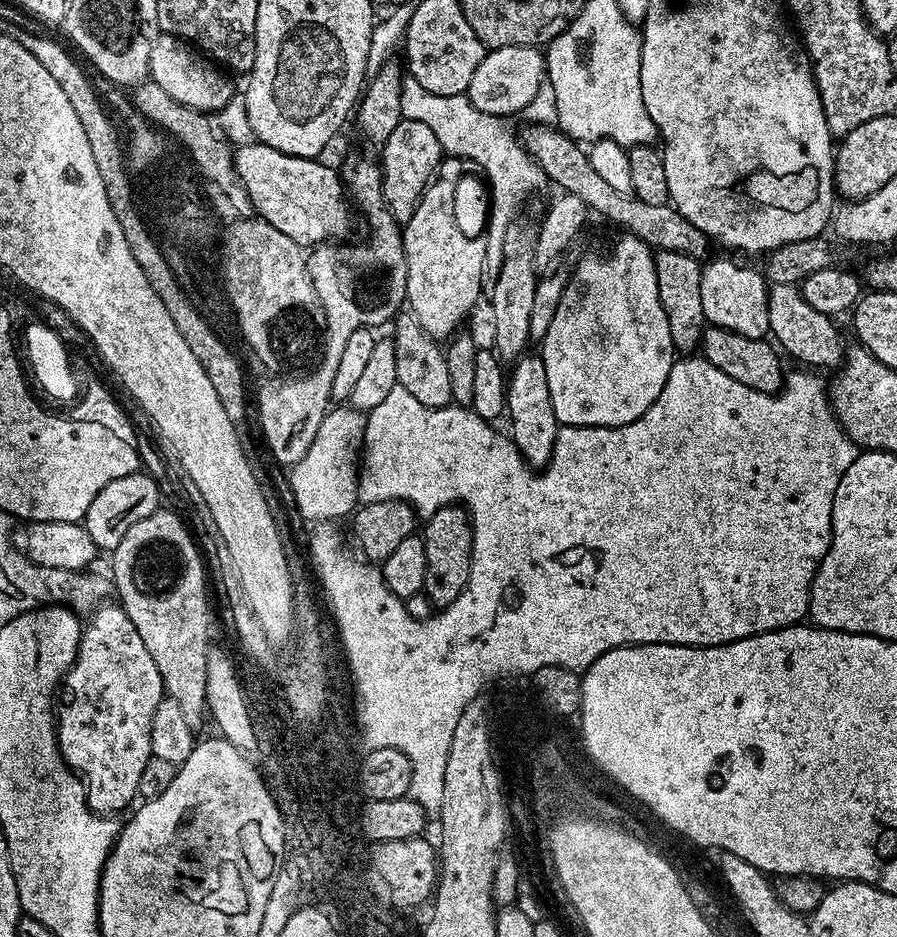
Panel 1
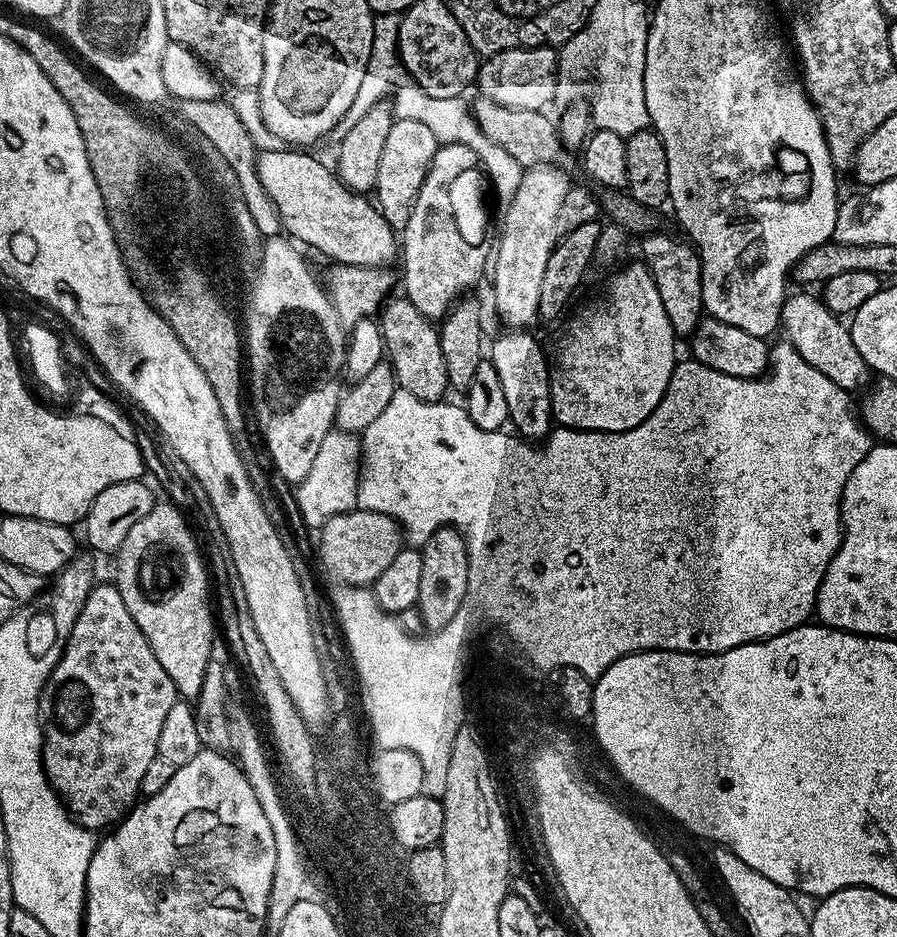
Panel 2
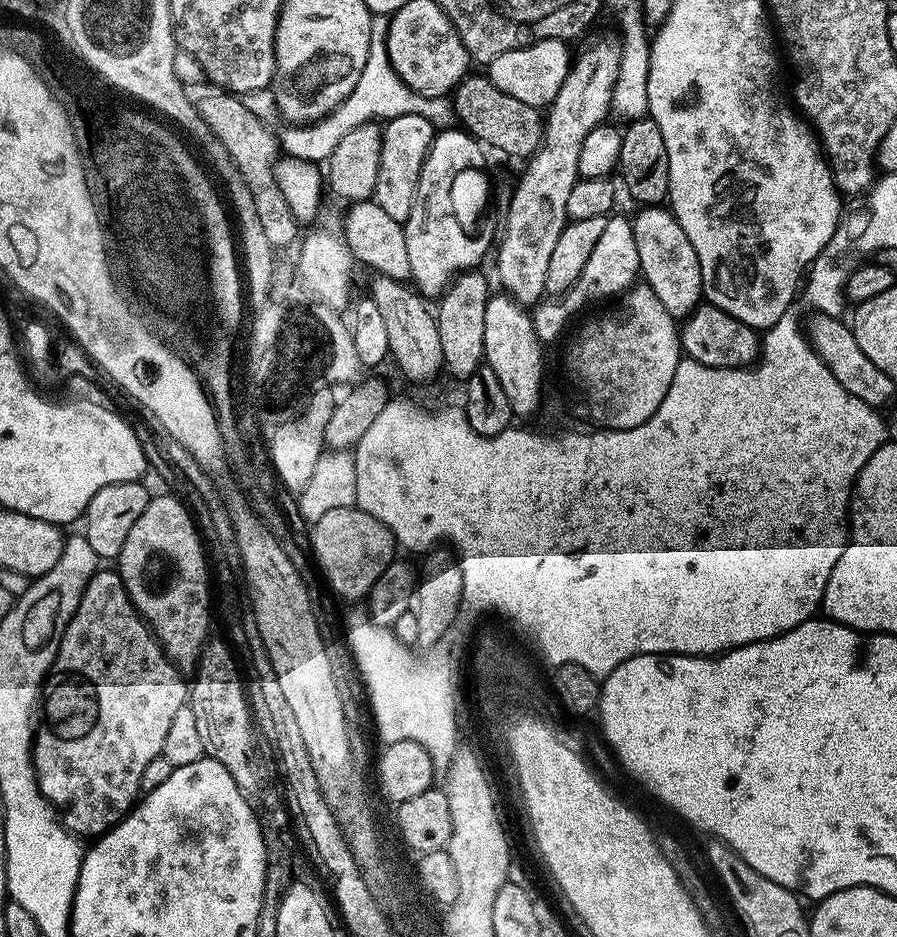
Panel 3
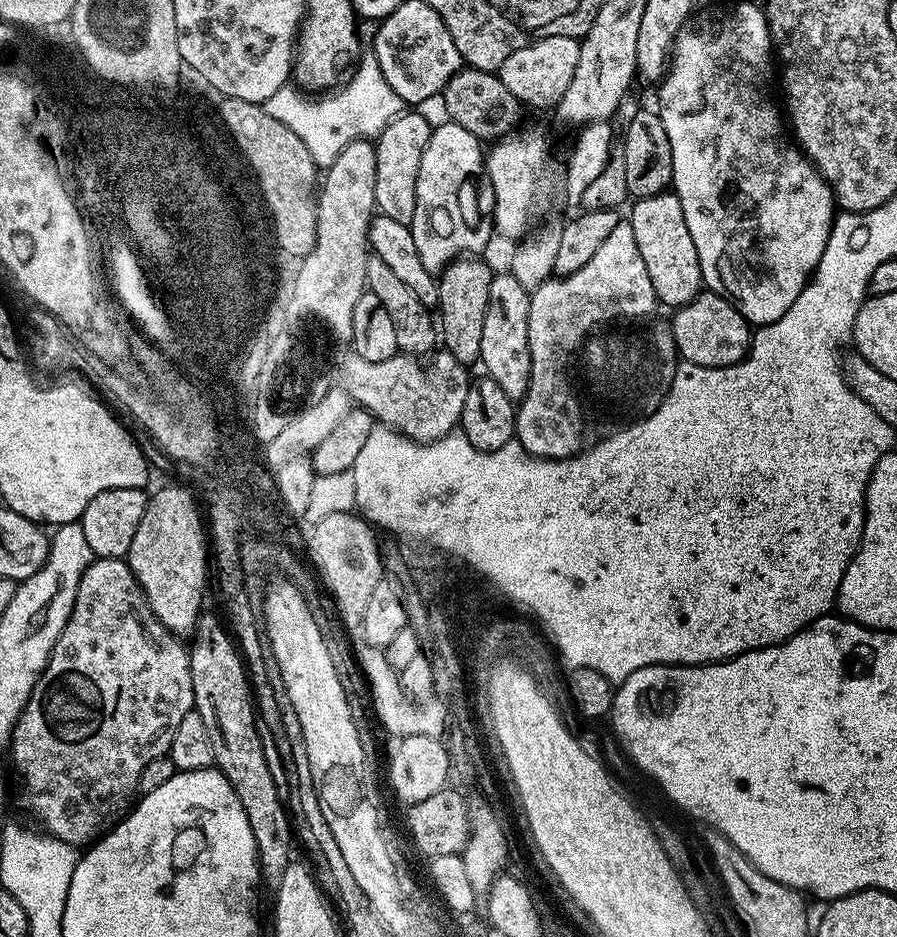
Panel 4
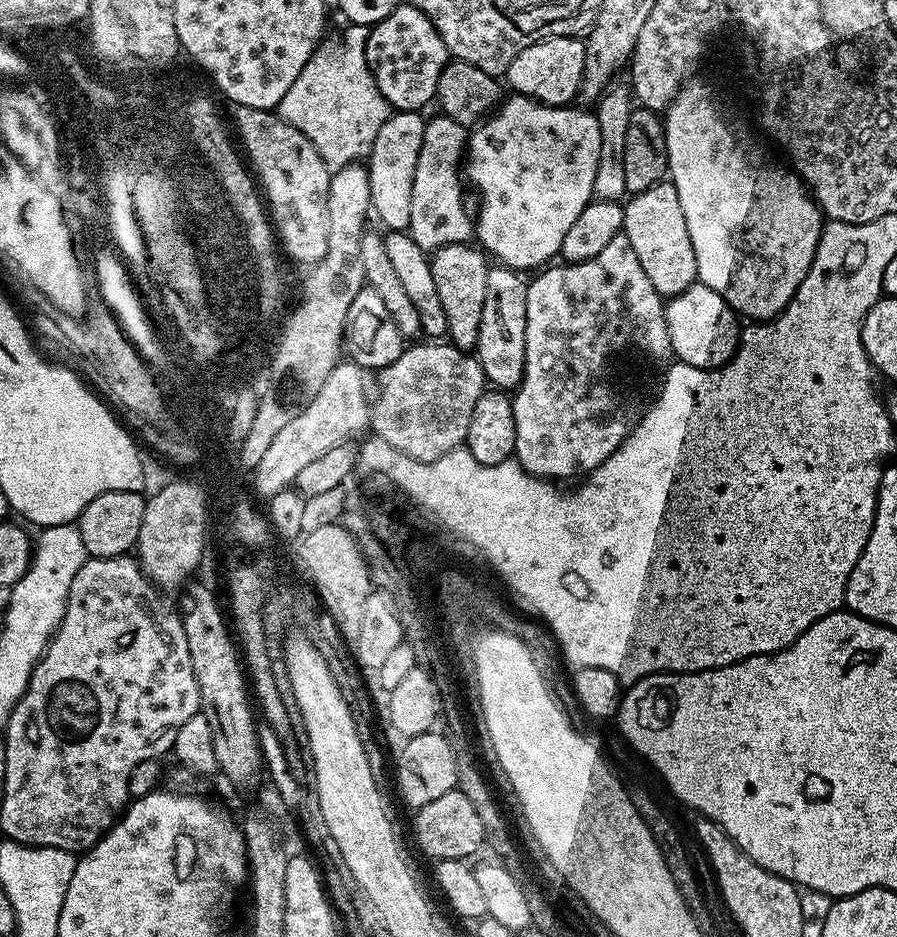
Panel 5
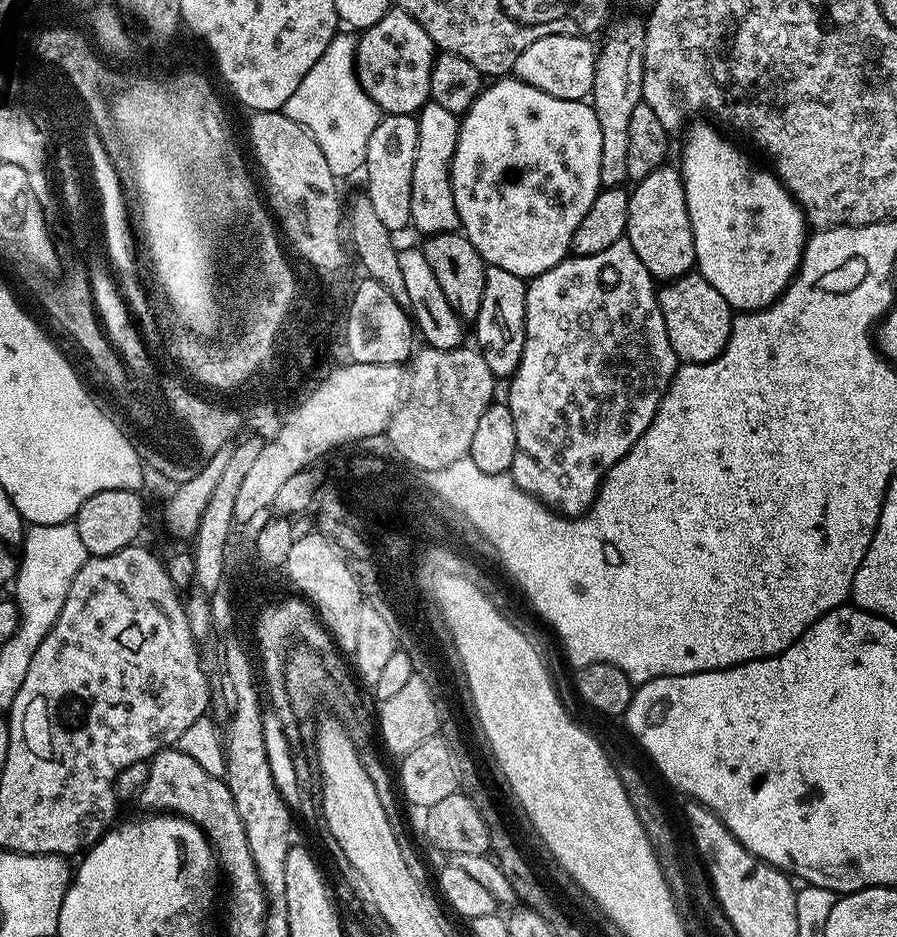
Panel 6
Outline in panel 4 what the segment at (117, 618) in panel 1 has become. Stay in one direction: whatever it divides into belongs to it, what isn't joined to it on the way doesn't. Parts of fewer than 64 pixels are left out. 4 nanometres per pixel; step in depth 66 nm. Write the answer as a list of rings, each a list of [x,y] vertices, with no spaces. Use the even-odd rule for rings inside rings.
[[[93,559],[92,565],[80,575],[70,618],[64,629],[60,631],[58,642],[48,659],[48,665],[40,673],[38,682],[18,718],[16,729],[12,732],[10,753],[12,752],[12,764],[20,775],[20,800],[24,803],[25,810],[37,820],[35,823],[49,836],[73,846],[81,846],[80,844],[88,846],[99,840],[107,829],[119,824],[133,807],[140,787],[140,775],[142,770],[146,770],[146,765],[160,756],[168,756],[170,746],[174,742],[174,733],[178,730],[182,718],[186,718],[186,714],[193,712],[195,702],[189,649],[184,644],[183,646],[180,644],[183,644],[181,637],[172,633],[156,616],[153,616],[127,559]]]

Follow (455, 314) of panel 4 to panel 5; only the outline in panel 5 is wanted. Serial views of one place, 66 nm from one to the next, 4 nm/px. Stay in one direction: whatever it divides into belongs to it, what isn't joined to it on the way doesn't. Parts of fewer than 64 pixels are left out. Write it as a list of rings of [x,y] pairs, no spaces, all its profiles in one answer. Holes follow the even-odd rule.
[[[467,243],[447,244],[437,248],[431,253],[430,259],[434,286],[438,286],[438,298],[442,301],[442,308],[446,310],[447,339],[463,352],[472,352],[478,342],[478,330],[482,330],[482,306],[486,306],[489,257],[479,247]]]

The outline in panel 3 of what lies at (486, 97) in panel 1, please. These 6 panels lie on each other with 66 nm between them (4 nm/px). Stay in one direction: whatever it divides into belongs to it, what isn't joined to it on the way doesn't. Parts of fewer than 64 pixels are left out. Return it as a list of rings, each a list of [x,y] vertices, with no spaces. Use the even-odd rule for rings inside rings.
[[[539,40],[525,48],[515,48],[506,54],[498,54],[486,65],[486,75],[502,94],[510,94],[510,98],[518,98],[518,102],[526,102],[526,106],[543,109],[562,90],[562,82],[566,82],[566,74],[570,67],[569,45],[563,40]]]

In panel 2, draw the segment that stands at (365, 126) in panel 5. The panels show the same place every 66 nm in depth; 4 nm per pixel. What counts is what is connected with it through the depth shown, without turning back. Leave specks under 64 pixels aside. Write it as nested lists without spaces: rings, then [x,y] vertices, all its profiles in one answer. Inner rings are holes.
[[[380,14],[375,17],[376,37],[370,54],[370,62],[366,66],[366,74],[362,74],[362,86],[358,86],[358,95],[350,105],[350,110],[342,118],[340,128],[345,129],[354,126],[370,106],[387,101],[388,92],[392,92],[390,103],[395,119],[409,120],[410,122],[425,123],[433,131],[436,142],[441,144],[456,144],[469,146],[480,158],[480,163],[489,178],[491,187],[501,197],[501,201],[507,202],[514,190],[518,190],[518,182],[523,178],[525,169],[521,168],[510,154],[506,154],[504,148],[492,142],[483,134],[475,118],[472,116],[471,107],[465,97],[455,96],[454,98],[433,98],[426,94],[418,82],[400,63],[400,51],[398,51],[398,30],[400,28],[400,16],[396,14]]]

